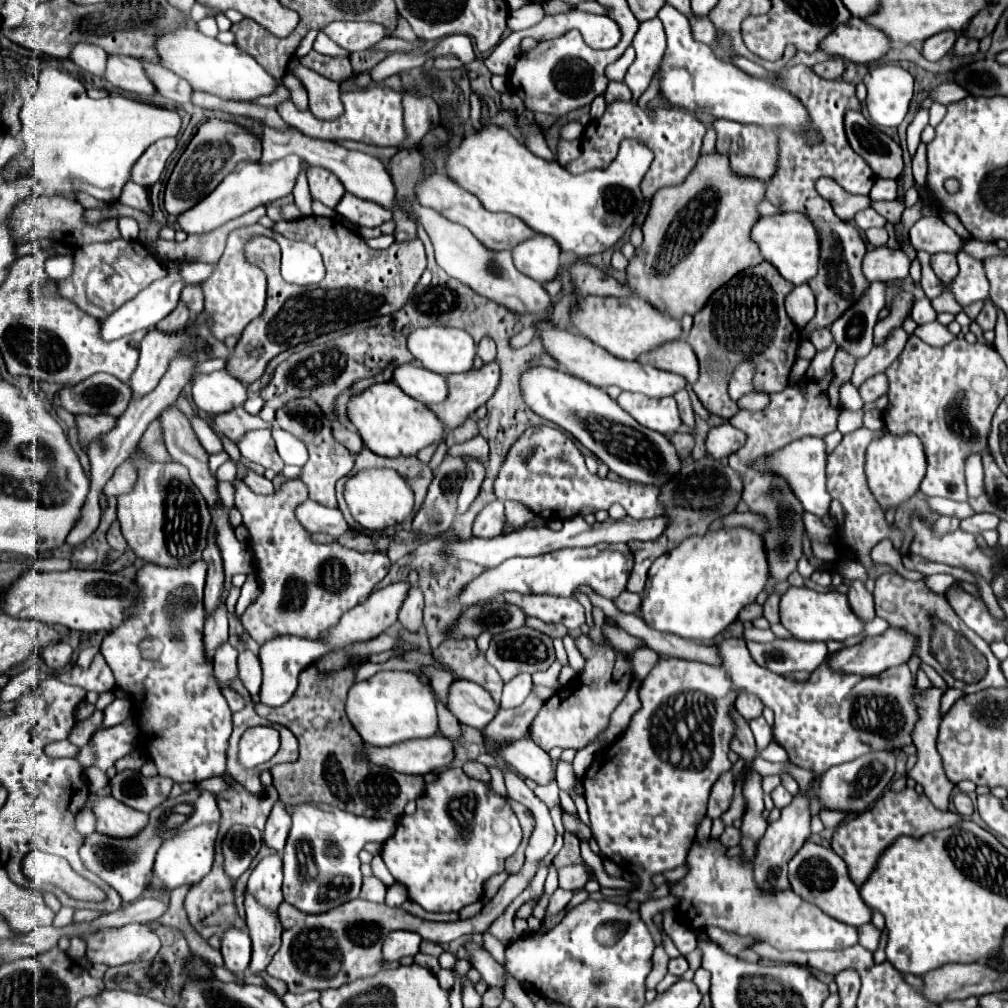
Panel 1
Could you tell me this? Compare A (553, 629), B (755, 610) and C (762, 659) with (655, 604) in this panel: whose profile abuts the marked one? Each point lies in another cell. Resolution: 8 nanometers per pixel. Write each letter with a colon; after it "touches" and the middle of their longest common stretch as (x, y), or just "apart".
A: apart
B: touches (743, 608)
C: apart

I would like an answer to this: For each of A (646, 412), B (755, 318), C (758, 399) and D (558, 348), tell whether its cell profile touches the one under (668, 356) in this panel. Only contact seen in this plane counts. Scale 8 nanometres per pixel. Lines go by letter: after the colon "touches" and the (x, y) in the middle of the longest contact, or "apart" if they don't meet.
A: apart
B: touches (696, 357)
C: apart
D: touches (664, 370)

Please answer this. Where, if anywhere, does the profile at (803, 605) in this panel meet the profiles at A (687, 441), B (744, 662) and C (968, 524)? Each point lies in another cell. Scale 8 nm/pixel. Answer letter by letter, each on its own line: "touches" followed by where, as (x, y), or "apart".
A: apart
B: apart
C: apart

